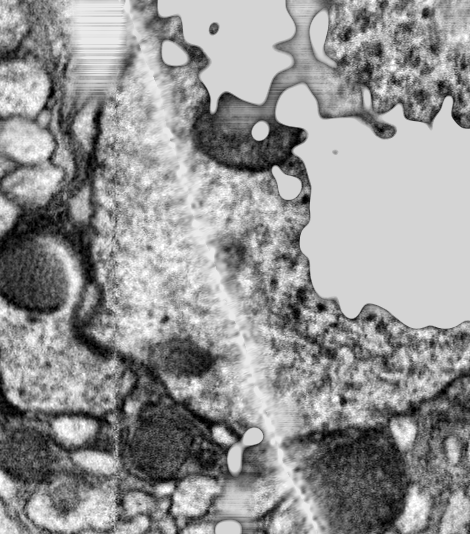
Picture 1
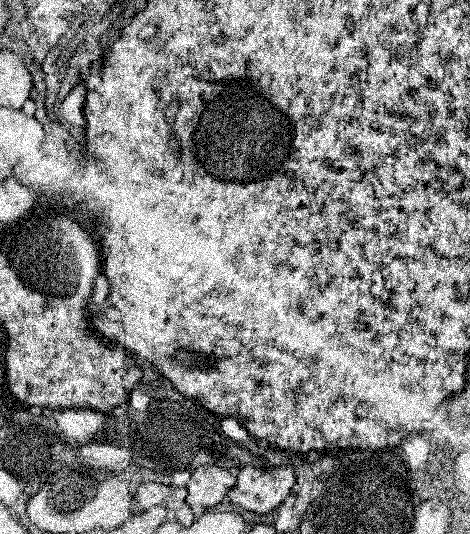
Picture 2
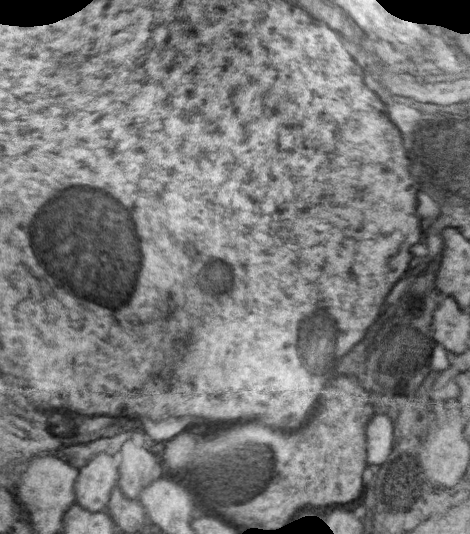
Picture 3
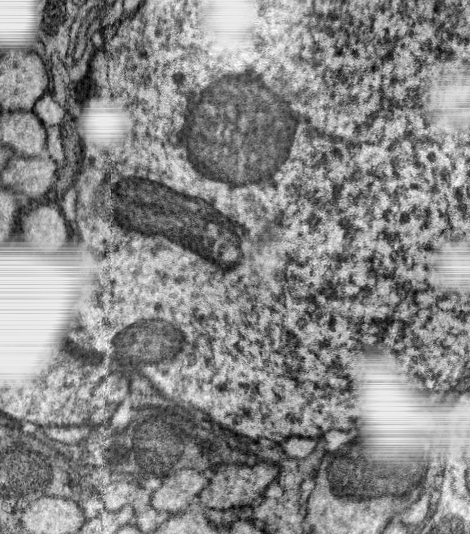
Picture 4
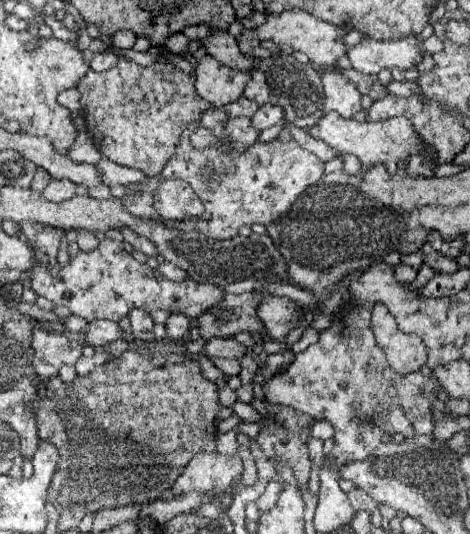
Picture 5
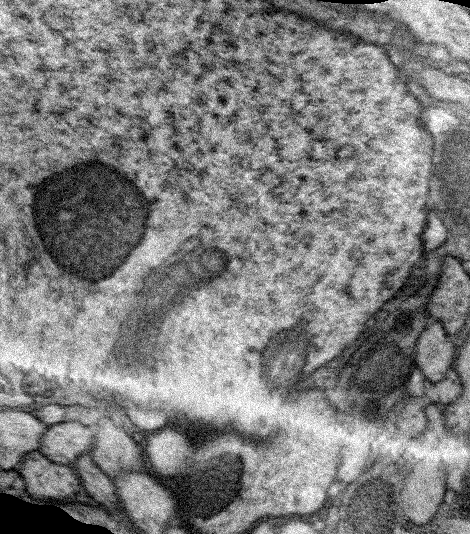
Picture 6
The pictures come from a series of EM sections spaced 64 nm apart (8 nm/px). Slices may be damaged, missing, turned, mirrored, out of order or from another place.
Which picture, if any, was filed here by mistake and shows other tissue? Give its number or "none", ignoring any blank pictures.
5

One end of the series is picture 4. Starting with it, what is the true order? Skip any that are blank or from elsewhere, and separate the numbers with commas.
4, 6, 3, 1, 2

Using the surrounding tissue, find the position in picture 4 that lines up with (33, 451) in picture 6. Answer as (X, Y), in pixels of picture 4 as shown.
(0, 104)

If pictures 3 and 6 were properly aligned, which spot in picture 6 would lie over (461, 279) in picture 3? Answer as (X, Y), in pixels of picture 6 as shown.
(452, 307)

